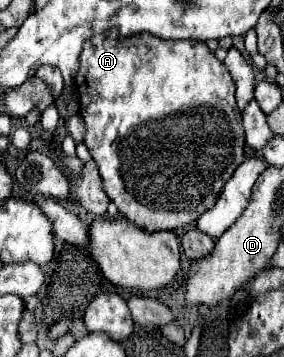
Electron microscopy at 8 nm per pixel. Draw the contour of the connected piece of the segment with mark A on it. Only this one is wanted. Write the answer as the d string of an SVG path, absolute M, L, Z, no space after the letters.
M107 32L107 36L93 36L83 44L83 52L79 56L79 70L75 76L75 86L79 94L79 114L85 122L85 138L83 142L87 144L93 160L99 166L99 174L103 178L103 188L107 196L117 204L119 212L143 228L145 232L155 232L155 230L175 230L175 228L185 228L193 224L203 212L207 212L219 198L225 182L233 176L235 168L243 162L245 158L245 132L241 124L241 114L235 104L235 82L227 70L227 66L217 60L217 56L207 48L205 42L197 40L159 40L157 36L151 36L147 32L139 32L139 36L131 36L131 40L119 40L115 32Z

